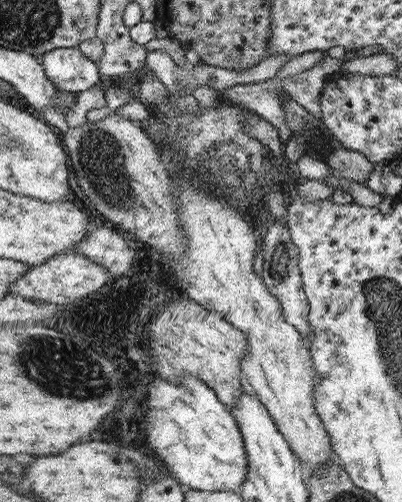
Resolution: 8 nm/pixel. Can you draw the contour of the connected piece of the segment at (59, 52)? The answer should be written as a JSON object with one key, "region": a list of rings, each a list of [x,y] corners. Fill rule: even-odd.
{"region":[[[78,47],[56,48],[39,58],[56,90],[78,94],[92,89],[99,82],[97,63]]]}

